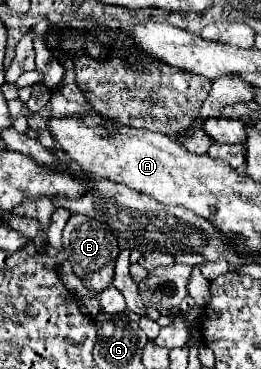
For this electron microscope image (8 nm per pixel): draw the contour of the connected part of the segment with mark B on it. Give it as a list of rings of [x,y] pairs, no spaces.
[[[73,215],[63,229],[63,247],[67,259],[73,265],[75,275],[85,283],[89,291],[101,293],[113,283],[113,269],[119,255],[119,247],[115,243],[115,235],[111,235],[111,231],[105,229],[105,225],[101,225],[95,219],[87,219],[83,215]]]

